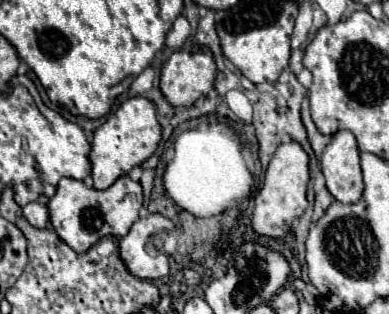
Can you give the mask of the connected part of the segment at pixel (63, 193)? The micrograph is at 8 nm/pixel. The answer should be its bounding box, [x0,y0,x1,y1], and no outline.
[49,176,143,252]

